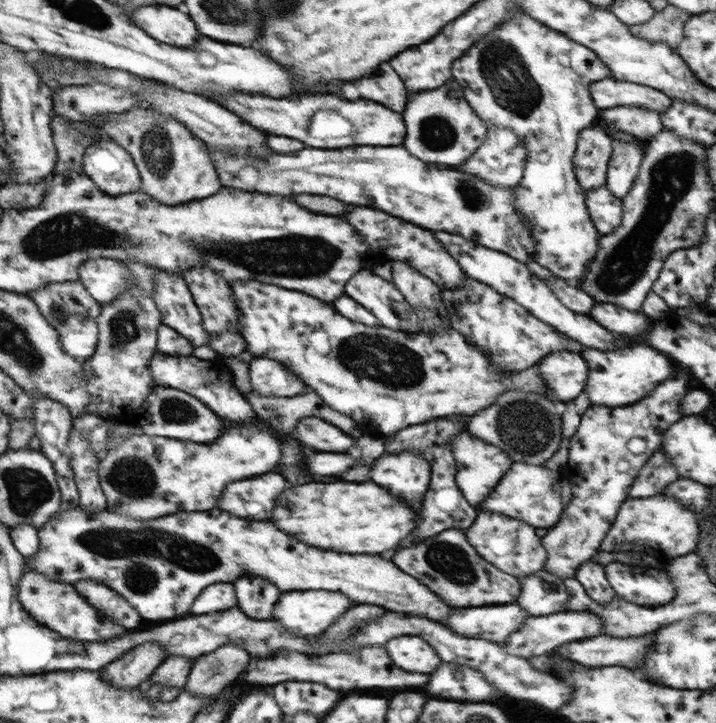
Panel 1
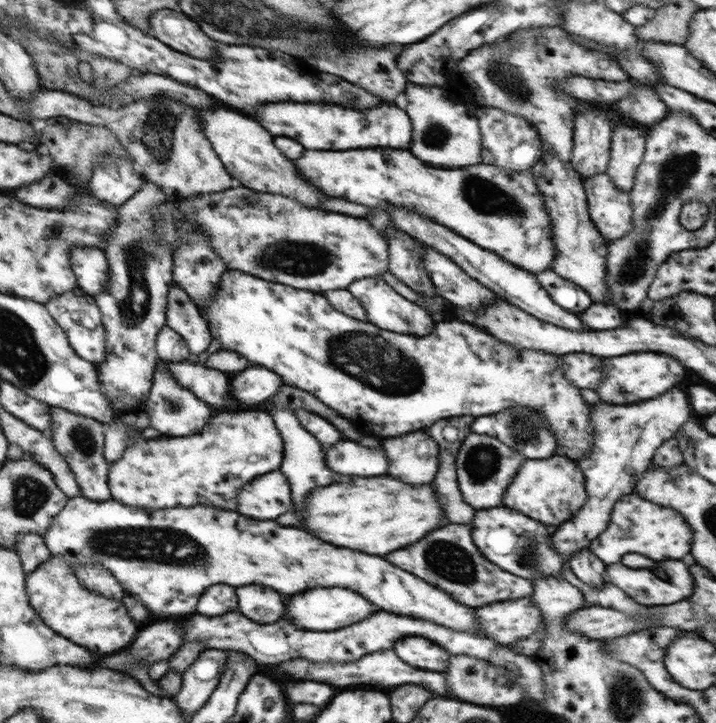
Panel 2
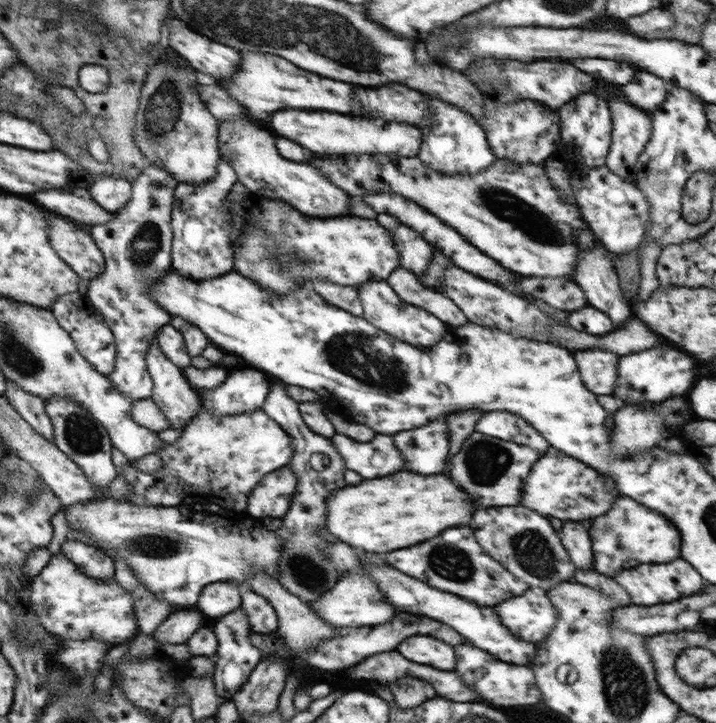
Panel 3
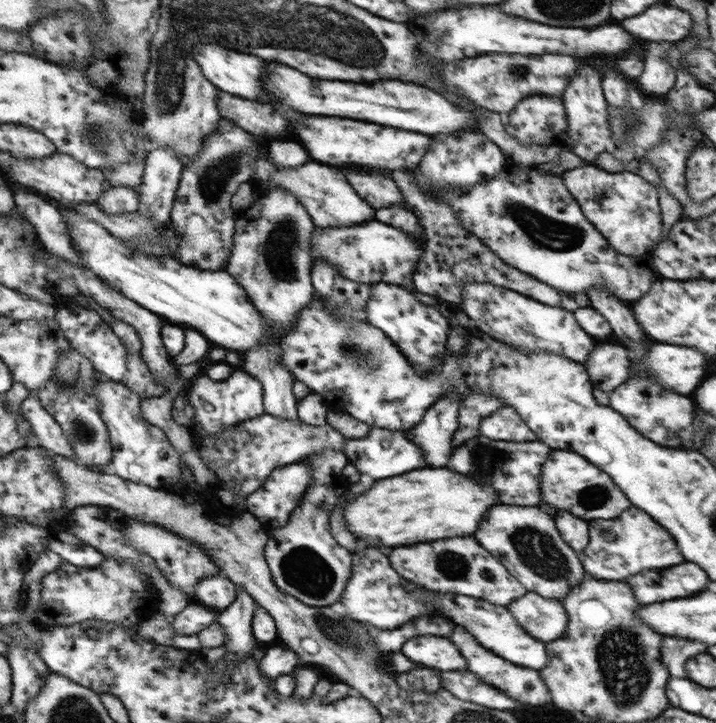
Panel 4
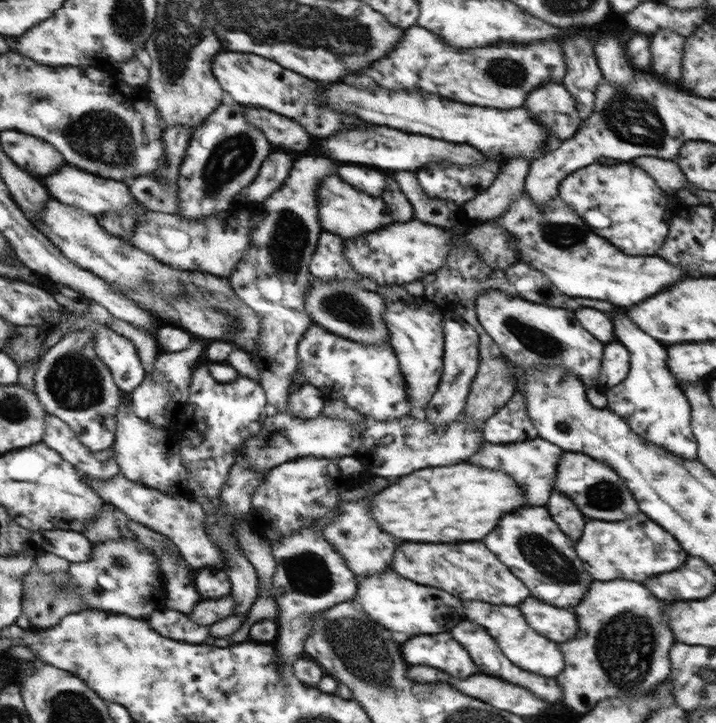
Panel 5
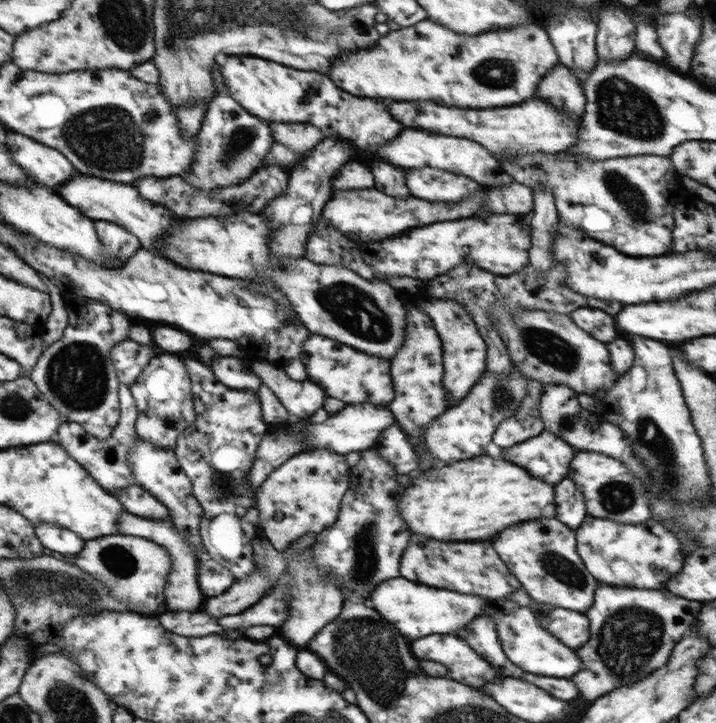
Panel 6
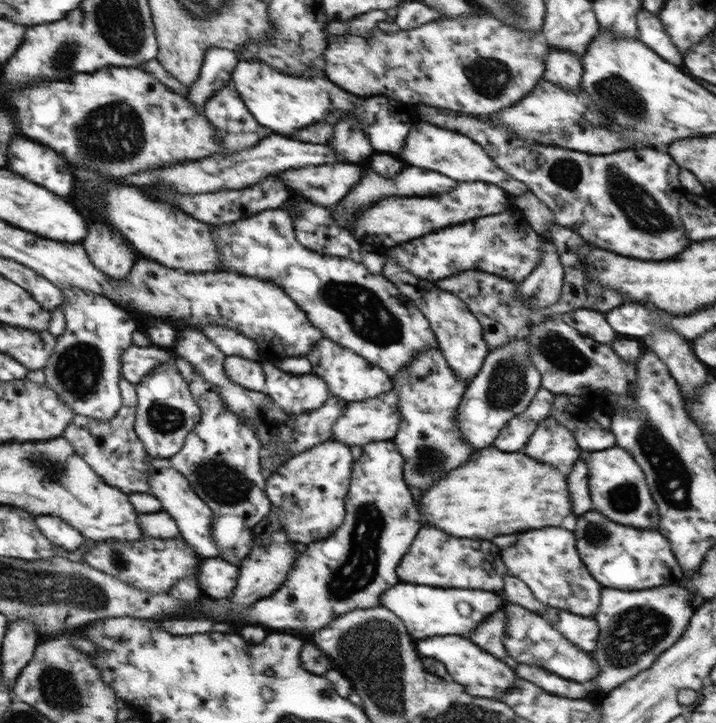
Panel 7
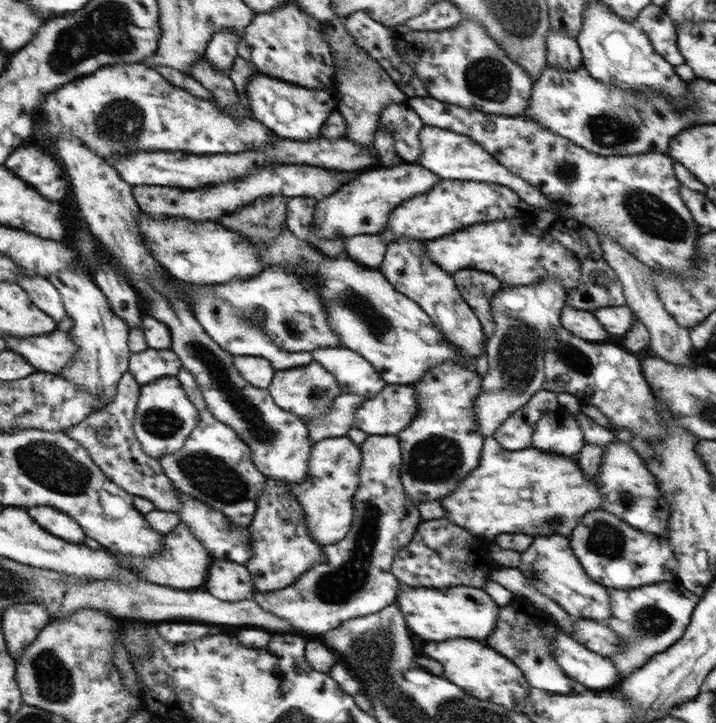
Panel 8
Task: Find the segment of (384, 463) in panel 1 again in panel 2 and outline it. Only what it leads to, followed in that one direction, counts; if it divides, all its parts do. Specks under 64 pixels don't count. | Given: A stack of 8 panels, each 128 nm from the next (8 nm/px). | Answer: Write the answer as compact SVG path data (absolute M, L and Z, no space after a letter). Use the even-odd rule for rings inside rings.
M423 430L385 438L383 450L389 460L387 474L409 484L427 484L435 480L439 468L439 446Z

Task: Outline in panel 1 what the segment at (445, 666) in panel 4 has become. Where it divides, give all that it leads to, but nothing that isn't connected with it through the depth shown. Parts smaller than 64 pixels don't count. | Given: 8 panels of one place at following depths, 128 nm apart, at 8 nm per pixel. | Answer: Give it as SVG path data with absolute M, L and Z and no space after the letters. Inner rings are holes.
M417 636L393 638L385 644L385 650L393 664L405 672L427 674L441 664L441 658L433 652L433 648Z

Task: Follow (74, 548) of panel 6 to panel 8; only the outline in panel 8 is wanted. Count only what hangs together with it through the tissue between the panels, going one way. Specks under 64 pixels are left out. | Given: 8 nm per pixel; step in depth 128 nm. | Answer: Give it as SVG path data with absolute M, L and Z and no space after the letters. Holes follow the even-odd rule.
M35 506L29 508L29 514L33 514L33 518L37 518L37 522L41 522L41 526L45 526L45 530L49 530L51 534L57 534L69 542L85 542L87 534L85 529L77 522L77 519L63 514L57 508L51 506Z

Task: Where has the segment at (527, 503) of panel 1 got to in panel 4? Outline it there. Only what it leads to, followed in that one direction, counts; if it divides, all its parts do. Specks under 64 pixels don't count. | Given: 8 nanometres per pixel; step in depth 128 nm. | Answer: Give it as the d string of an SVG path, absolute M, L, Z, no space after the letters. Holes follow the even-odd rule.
M553 449L545 462L543 472L545 474L541 474L541 500L538 505L541 508L549 508L551 511L566 510L586 521L593 521L619 517L624 510L632 506L632 502L629 502L627 495L613 479L582 455Z

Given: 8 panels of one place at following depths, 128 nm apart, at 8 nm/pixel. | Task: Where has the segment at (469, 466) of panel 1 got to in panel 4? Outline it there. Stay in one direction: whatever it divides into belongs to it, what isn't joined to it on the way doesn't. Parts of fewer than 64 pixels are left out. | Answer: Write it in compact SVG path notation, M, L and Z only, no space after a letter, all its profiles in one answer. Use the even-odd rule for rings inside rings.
M475 435L452 449L446 467L465 476L469 474L477 480L491 482L491 486L499 492L501 504L537 507L541 500L539 474L543 472L543 462L548 461L552 450L552 447L539 439L527 442L505 442L501 439Z

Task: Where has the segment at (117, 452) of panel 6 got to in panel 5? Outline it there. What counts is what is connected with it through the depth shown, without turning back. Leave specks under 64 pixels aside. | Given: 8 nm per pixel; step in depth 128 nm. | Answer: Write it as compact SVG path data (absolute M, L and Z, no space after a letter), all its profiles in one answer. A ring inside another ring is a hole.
M47 414L45 419L47 430L43 436L43 443L61 453L63 458L71 462L79 472L85 472L91 478L101 480L111 480L122 473L115 449L91 451L67 422L51 414Z

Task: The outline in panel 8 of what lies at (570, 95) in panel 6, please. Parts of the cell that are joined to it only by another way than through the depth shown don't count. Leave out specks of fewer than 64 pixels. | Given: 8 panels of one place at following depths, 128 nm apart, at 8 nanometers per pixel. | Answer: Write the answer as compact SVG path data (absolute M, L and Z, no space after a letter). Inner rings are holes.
M549 31L548 63L561 71L575 71L582 56L575 39L565 31Z

